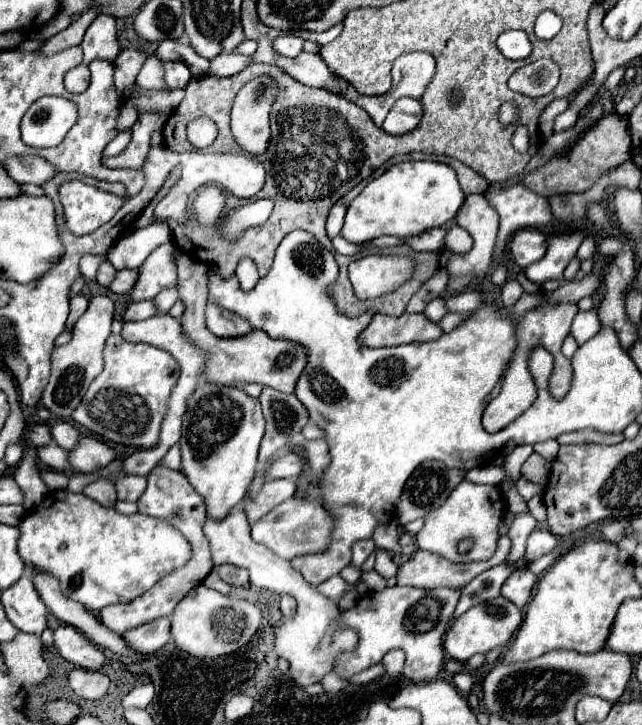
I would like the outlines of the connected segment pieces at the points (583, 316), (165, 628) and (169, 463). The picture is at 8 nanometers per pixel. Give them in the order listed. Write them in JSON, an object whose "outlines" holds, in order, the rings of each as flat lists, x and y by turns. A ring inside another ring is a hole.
{"outlines":[[[580,311,572,321,572,335,578,341,578,345,584,345,588,339,592,339,600,331,600,319,596,311]],[[160,617,156,621,126,631,122,637,128,641,128,645,134,645,138,653,156,653,170,639,170,619]],[[174,445,174,447,162,457,162,461,160,461,158,465,160,465,160,467,166,467,166,469,178,471,178,469,180,469,180,447]]]}

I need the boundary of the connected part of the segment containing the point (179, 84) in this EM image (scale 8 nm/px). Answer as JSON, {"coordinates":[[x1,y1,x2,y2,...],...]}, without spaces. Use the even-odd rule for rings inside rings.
{"coordinates":[[168,61,164,63,164,71,166,71,166,85,168,89,184,89,190,81,190,71,182,61]]}

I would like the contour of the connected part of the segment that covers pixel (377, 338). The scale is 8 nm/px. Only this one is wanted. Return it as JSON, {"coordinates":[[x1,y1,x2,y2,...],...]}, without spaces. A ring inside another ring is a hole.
{"coordinates":[[404,313,400,317,374,315,370,325,360,333,360,343,366,347,394,347,404,343,436,341,442,337,440,325,426,319,424,313]]}

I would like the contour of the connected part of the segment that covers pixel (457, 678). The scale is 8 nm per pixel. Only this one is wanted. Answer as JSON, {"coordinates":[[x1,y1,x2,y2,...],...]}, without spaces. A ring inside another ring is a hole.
{"coordinates":[[460,671,454,675,454,685,462,691,462,693,470,693,472,687,476,683,476,673,472,671]]}

